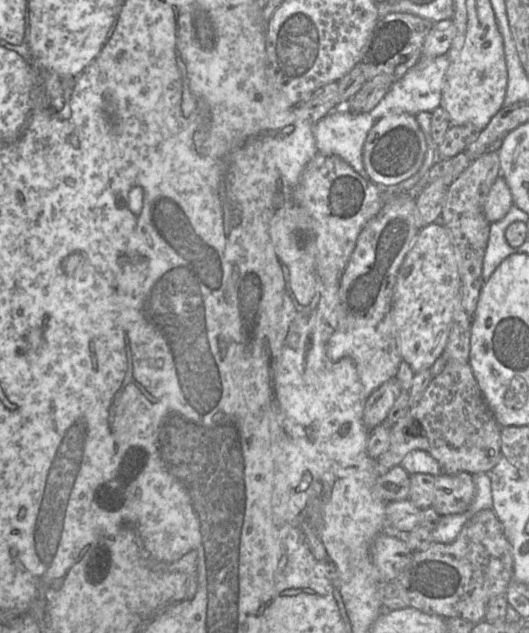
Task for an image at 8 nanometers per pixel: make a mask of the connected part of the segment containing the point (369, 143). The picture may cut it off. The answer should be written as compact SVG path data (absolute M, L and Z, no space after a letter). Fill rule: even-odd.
M388 114L372 126L364 142L362 158L368 179L381 187L393 187L420 169L426 151L426 139L415 115Z

